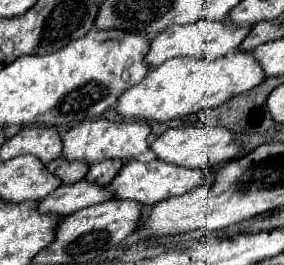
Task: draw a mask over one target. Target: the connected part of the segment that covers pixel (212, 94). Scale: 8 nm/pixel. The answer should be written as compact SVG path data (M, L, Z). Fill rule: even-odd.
M235 50L215 60L177 56L173 60L163 62L161 66L151 68L145 80L141 80L139 84L123 92L117 102L117 112L119 116L131 118L131 120L167 122L173 118L183 118L187 114L219 106L227 102L231 96L243 94L259 86L263 78L265 78L265 72L261 64L255 60L253 52Z

